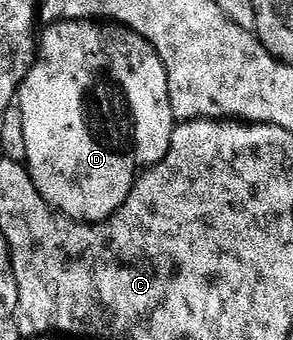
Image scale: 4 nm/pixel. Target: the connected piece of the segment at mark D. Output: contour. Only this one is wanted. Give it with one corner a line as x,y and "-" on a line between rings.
59,20
45,27
38,61
21,77
17,89
24,163
36,190
55,212
83,224
101,224
121,208
140,173
163,160
170,149
176,117
170,107
166,68
142,36
120,24

